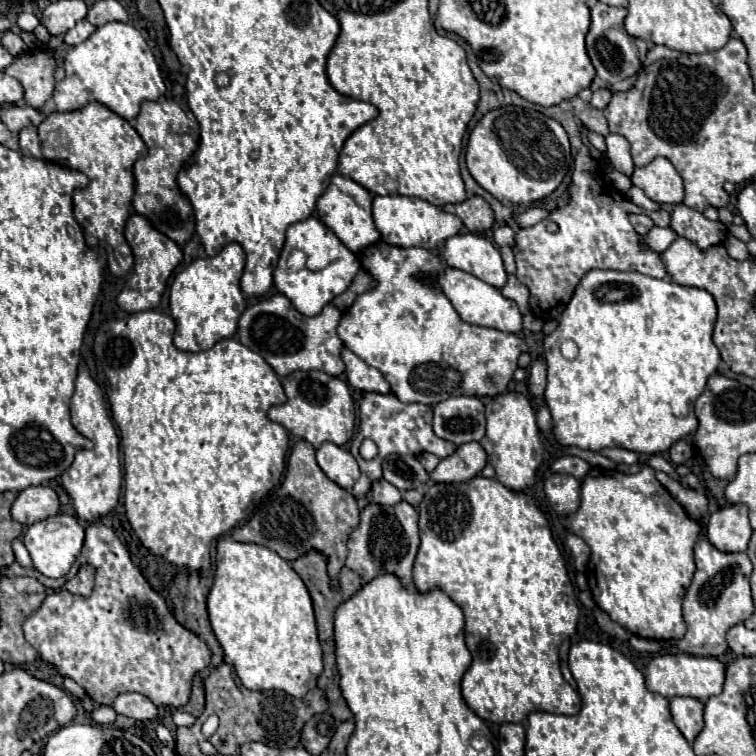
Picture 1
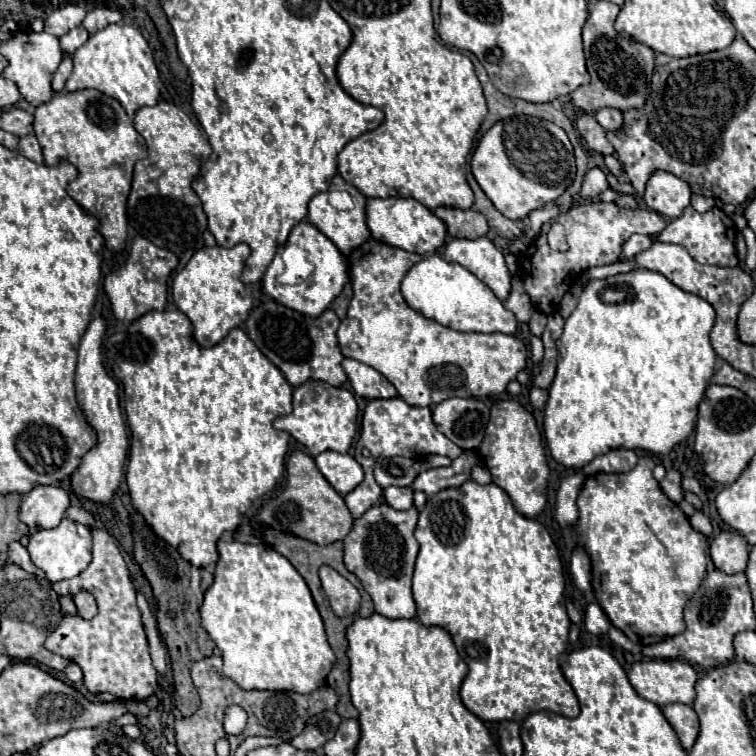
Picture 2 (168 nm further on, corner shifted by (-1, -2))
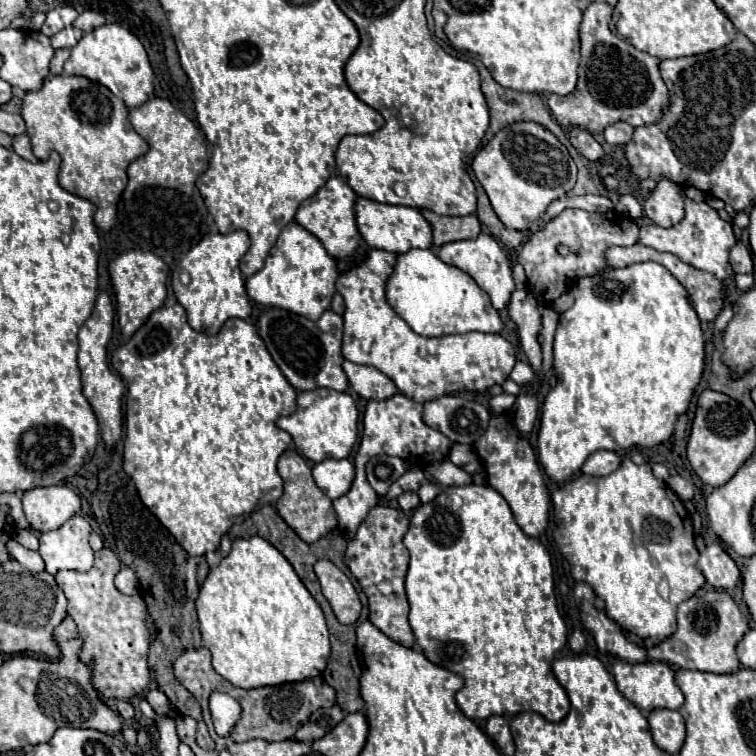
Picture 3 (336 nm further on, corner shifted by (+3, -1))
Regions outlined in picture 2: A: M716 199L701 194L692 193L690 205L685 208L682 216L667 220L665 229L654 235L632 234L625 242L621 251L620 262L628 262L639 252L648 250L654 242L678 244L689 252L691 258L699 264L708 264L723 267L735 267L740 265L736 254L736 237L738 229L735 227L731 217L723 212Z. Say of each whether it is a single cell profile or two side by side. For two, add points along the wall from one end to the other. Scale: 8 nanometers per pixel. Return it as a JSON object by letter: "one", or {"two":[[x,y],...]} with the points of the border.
{"A":{"two":[[690,204],[701,212],[716,205]]}}

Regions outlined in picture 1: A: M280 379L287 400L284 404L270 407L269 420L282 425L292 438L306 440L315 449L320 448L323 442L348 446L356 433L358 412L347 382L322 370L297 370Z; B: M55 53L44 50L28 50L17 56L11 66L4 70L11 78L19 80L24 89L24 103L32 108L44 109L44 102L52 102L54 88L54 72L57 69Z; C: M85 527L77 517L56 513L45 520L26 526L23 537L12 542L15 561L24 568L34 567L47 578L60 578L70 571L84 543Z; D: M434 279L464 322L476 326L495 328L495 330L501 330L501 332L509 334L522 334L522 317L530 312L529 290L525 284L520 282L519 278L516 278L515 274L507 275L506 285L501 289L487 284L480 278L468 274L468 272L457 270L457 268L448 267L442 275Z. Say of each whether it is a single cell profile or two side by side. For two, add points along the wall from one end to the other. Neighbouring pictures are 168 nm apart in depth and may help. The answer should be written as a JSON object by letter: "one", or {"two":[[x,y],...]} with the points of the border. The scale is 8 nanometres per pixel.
{"A":"one","B":"one","C":{"two":[[21,537],[20,539],[31,558],[33,566]]},"D":{"two":[[500,289],[499,291],[505,297],[509,297],[523,314]]}}

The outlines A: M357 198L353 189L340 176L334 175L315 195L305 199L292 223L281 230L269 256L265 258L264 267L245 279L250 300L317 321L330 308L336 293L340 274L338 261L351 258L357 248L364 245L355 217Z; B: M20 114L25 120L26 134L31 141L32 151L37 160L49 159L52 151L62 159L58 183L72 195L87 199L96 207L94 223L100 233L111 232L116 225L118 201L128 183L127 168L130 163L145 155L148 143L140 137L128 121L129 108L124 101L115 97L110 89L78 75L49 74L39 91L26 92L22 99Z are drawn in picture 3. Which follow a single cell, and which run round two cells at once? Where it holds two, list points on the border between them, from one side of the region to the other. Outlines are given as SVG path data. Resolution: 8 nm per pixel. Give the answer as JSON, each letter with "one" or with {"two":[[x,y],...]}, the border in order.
{"A":{"two":[[294,221],[304,226],[338,260]]},"B":"one"}

